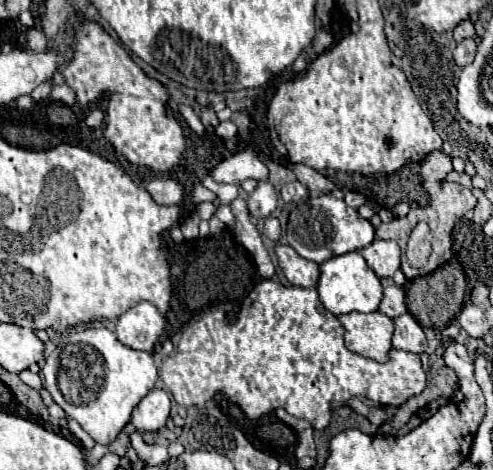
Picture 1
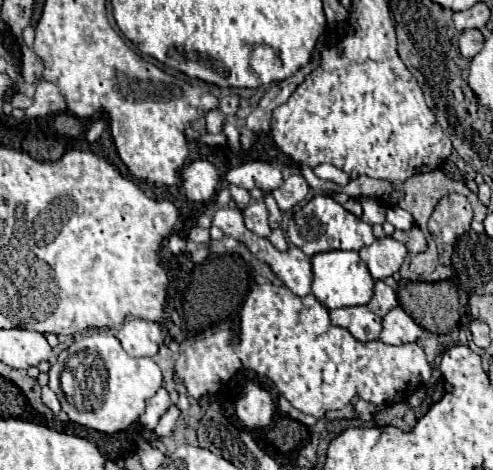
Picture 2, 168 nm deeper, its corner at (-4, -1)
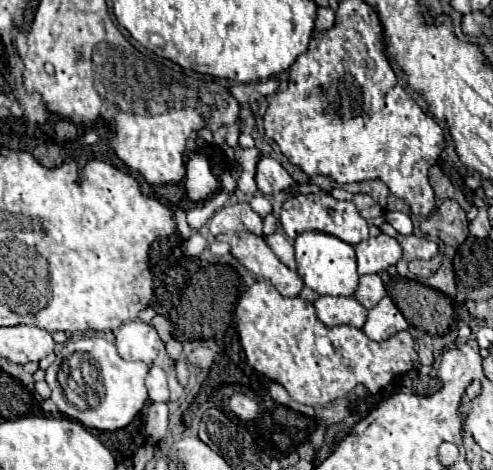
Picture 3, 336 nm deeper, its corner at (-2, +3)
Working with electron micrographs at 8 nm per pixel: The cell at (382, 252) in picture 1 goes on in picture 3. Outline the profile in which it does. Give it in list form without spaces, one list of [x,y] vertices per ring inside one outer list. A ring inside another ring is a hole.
[[[378,235],[356,247],[356,257],[358,257],[358,273],[380,273],[390,265],[396,265],[396,261],[402,257],[402,247],[394,237],[388,235]]]

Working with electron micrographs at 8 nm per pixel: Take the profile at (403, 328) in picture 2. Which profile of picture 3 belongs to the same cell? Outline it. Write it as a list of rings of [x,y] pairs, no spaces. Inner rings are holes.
[[[384,297],[374,309],[368,311],[362,331],[366,333],[366,337],[370,337],[374,341],[384,341],[384,339],[392,337],[394,333],[408,329],[408,327],[410,327],[408,321],[402,317],[402,313],[392,303],[392,299]]]

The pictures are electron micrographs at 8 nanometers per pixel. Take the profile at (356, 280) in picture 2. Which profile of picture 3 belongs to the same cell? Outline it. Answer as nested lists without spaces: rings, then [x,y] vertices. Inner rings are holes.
[[[306,231],[294,239],[294,251],[296,251],[298,275],[318,295],[352,295],[356,291],[358,273],[352,245],[328,233]]]

